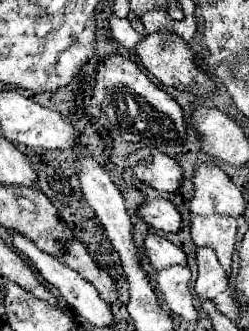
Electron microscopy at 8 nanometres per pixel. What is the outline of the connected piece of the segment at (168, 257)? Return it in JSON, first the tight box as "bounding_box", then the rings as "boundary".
{"bounding_box":[144,233,186,269],"boundary":[[[156,233],[148,235],[144,241],[144,247],[150,257],[150,263],[156,269],[166,269],[172,265],[186,265],[186,253],[162,235],[156,235]]]}

